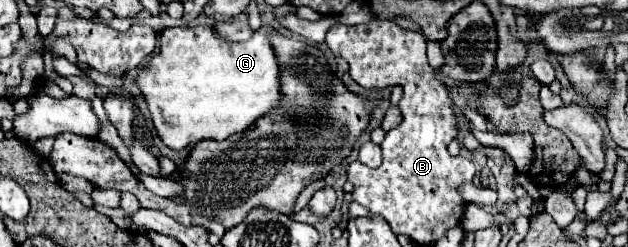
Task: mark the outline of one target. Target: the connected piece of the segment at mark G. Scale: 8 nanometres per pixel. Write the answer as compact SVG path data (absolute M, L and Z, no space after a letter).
M263 25L249 41L233 43L217 35L213 27L167 27L159 35L161 51L145 65L137 77L137 85L145 95L151 111L151 119L157 135L171 149L185 149L201 139L223 141L233 133L241 133L251 127L261 115L267 115L281 103L281 65L273 51L271 39L283 35L271 25Z

